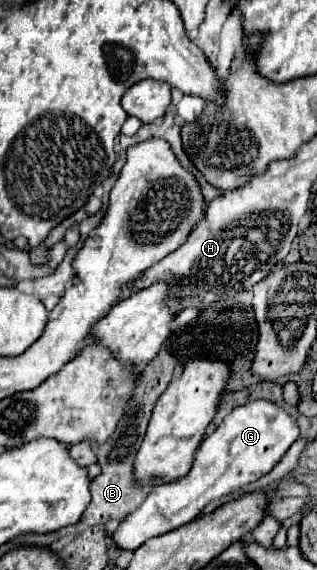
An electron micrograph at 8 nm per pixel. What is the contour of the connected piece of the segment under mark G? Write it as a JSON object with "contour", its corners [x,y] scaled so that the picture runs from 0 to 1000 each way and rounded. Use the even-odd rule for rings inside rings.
{"contour":[[[804,700],[741,714],[703,735],[703,742],[628,781],[603,826],[571,840],[495,851],[438,893],[375,918],[369,932],[356,935],[363,953],[382,963],[426,967],[464,946],[521,939],[603,918],[666,879],[716,872],[735,861],[754,861],[842,833],[937,767],[937,739],[899,718],[842,700]]]}

